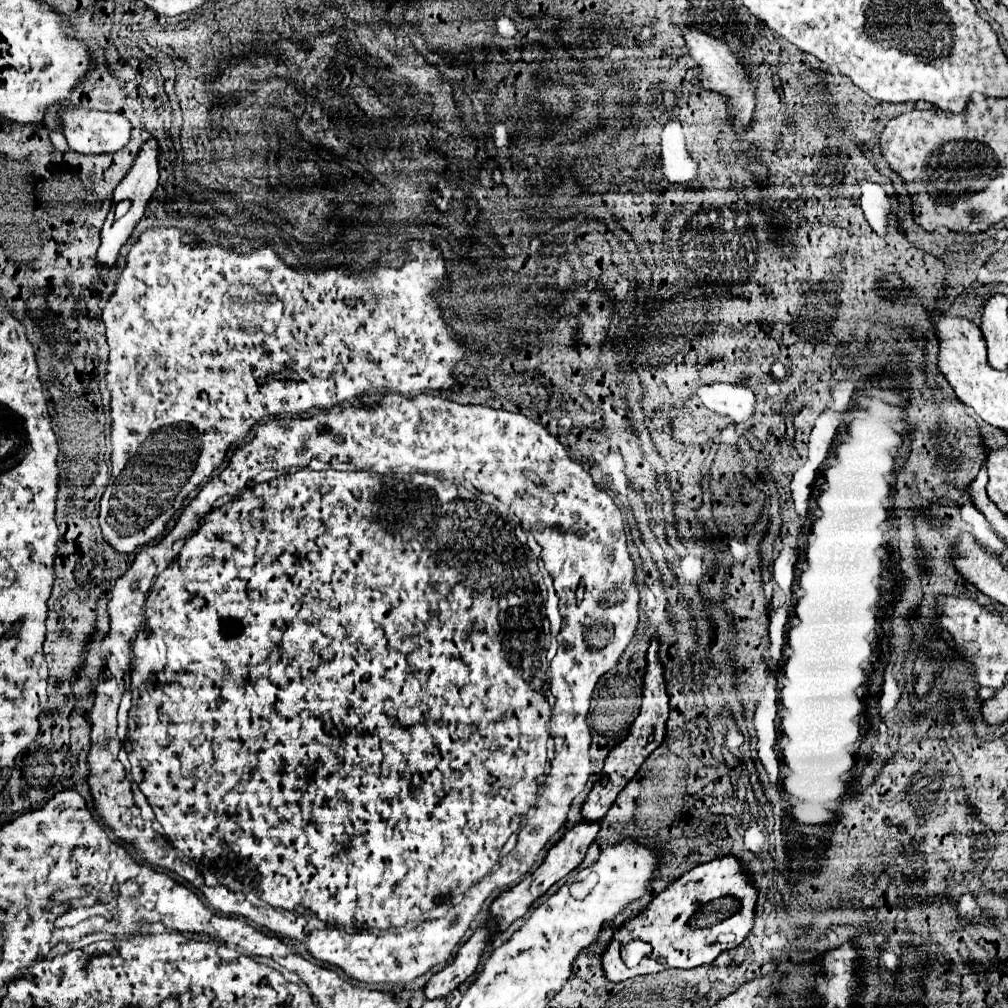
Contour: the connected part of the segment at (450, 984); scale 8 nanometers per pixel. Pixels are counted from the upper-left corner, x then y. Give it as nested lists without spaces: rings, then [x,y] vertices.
[[[484,924],[474,932],[474,936],[458,950],[454,962],[440,972],[432,974],[428,982],[424,984],[424,994],[426,1000],[436,1000],[436,998],[448,998],[454,988],[458,988],[480,964],[482,948],[488,944],[488,928]]]

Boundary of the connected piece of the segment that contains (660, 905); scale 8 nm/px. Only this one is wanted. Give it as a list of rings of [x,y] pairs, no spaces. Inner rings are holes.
[[[722,856],[712,862],[694,866],[690,872],[682,874],[678,880],[668,884],[658,896],[654,896],[654,900],[646,908],[642,908],[636,916],[628,918],[614,932],[612,942],[608,944],[608,950],[604,950],[602,956],[604,976],[610,982],[622,982],[640,974],[662,972],[666,968],[696,968],[714,962],[722,952],[736,948],[752,930],[756,894],[758,892],[752,886],[752,880],[744,874],[742,862],[736,856]],[[724,896],[730,896],[740,904],[736,914],[708,928],[698,928],[696,924],[688,922],[700,906],[704,906],[714,898],[724,898]],[[632,940],[644,940],[652,946],[652,952],[644,960],[640,960],[636,968],[628,968],[622,958],[624,946]]]

